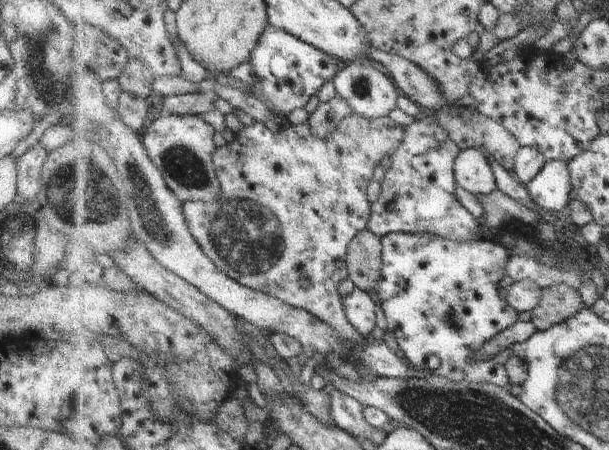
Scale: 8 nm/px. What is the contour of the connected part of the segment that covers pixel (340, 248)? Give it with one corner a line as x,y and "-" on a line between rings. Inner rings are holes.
352,114
350,117
342,120
342,123
338,125
340,131
334,131
332,141
326,141
326,138
321,138
315,135
310,135
308,139
306,137
300,137
292,131
292,127
282,127
279,133
274,133
269,127
264,125
264,122
255,122
248,127
242,127
240,131
235,134
235,139
230,143
226,143
222,135
216,131
214,133
214,145
217,150
213,155
213,161
216,163
216,172
218,179
221,183
221,198
217,202
184,202
183,212
187,219
190,231
196,238
196,241
201,245
201,248
206,252
206,255
218,266
219,270
227,273
231,278
239,281
243,286
250,286
252,289
264,292
267,294
275,295
282,301
285,301
288,305
308,310
311,314
314,314
317,318
330,324
336,333
347,343
349,351
346,353
347,357
345,361
350,363
355,368
358,374
361,375
363,381
373,382
377,380
377,375
371,369
366,368
357,361
355,353
357,349
361,348
361,345
366,341
366,337
363,336
355,327
350,323
346,315
345,305
340,293
338,293
338,287
344,279
349,277
349,269
347,268
347,260
349,253
349,245
353,239
359,234
364,232
369,227
370,218
373,213
372,204
368,201
368,183
374,181
375,167
384,159
384,157
390,157
394,155
399,146
405,141
405,127
396,124
389,116
384,116
371,120
364,117
362,114
-
302,279
309,280
309,286
307,288
302,287

